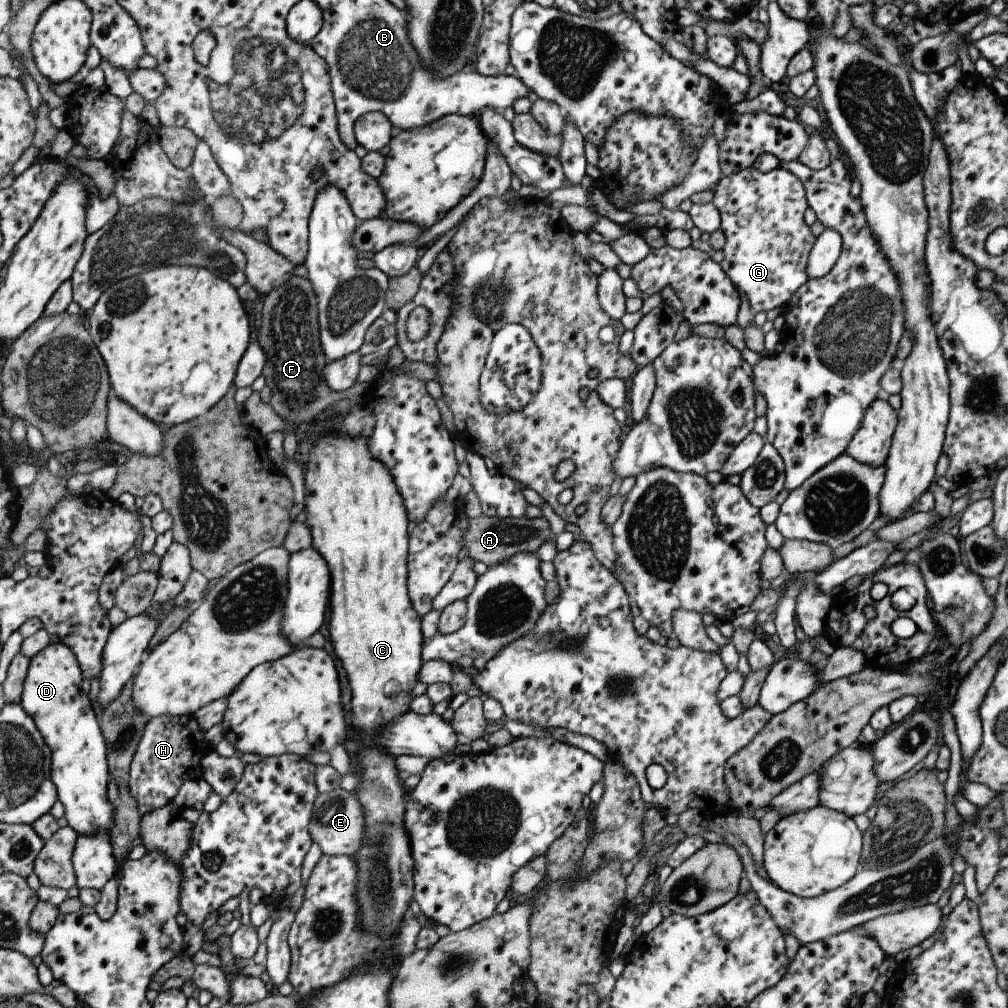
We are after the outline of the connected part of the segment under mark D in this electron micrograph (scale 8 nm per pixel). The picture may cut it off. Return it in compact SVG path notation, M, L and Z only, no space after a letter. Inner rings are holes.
M52 641L30 659L24 680L20 704L33 720L51 750L51 781L57 788L59 801L65 810L65 818L70 828L80 836L92 836L98 830L110 828L114 820L114 806L108 800L108 780L111 779L107 767L108 749L88 693L82 689L83 672L74 652L66 644Z

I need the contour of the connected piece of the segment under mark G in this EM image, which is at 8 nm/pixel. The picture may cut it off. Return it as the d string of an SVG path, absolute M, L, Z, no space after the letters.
M750 166L746 170L740 170L738 174L722 177L714 191L713 203L720 213L721 229L725 234L724 260L720 266L740 294L748 298L754 314L768 312L778 306L783 308L790 302L794 292L809 279L806 274L806 264L817 239L804 221L804 214L809 204L802 182L790 170L778 168L763 173Z

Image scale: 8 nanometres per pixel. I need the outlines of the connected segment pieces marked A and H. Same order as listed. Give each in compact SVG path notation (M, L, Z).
M482 513L478 518L470 519L470 528L464 534L463 547L468 548L471 560L484 562L489 567L500 564L516 554L522 554L522 552L536 553L546 540L553 540L553 538L550 523L545 517L489 517Z
M192 714L154 716L148 721L134 753L126 784L128 794L135 801L141 815L175 802L180 786L186 780L203 776L202 759L215 748L204 737L206 731L200 728Z

